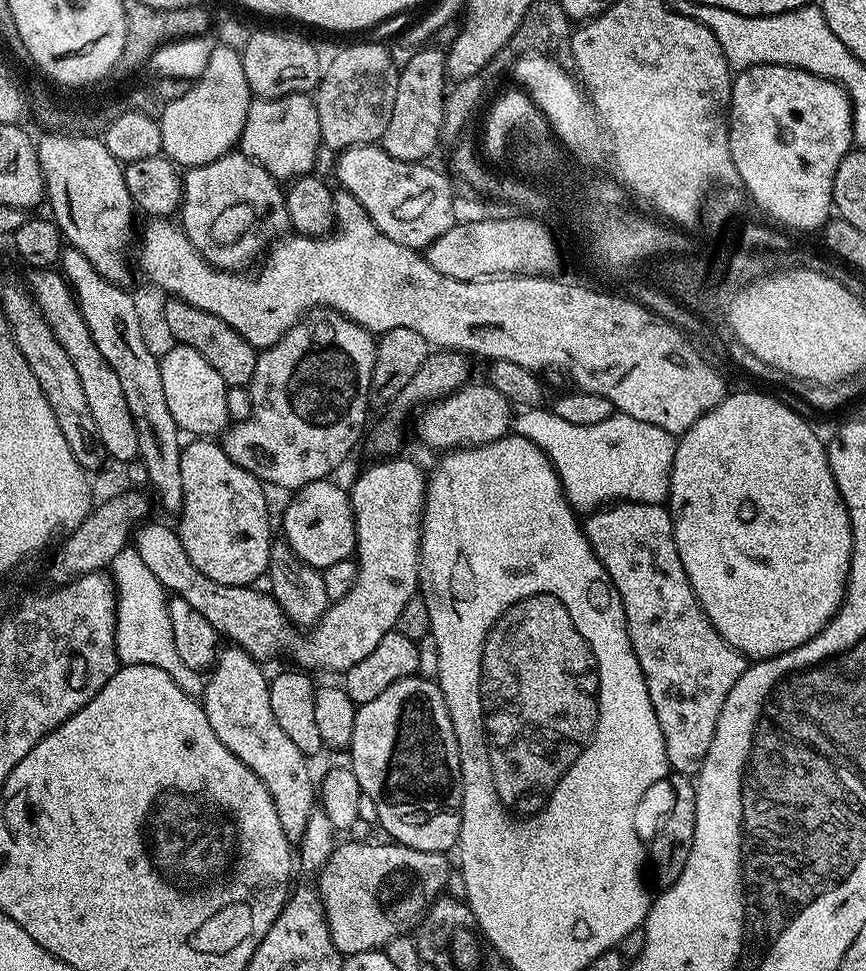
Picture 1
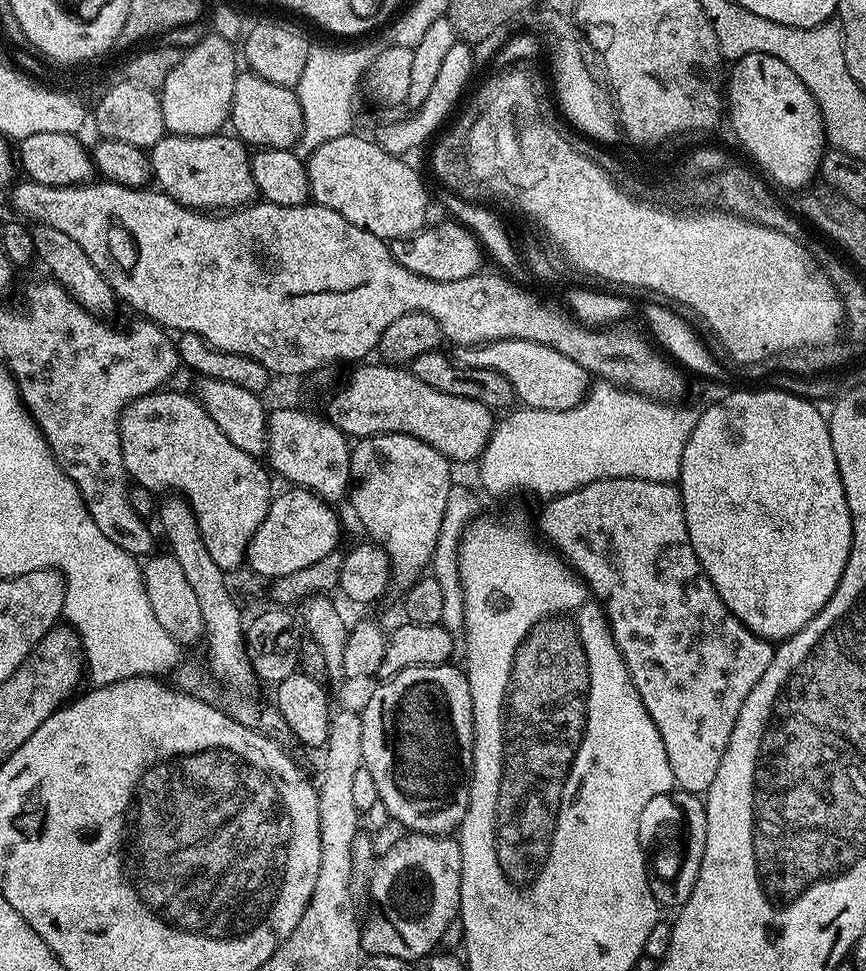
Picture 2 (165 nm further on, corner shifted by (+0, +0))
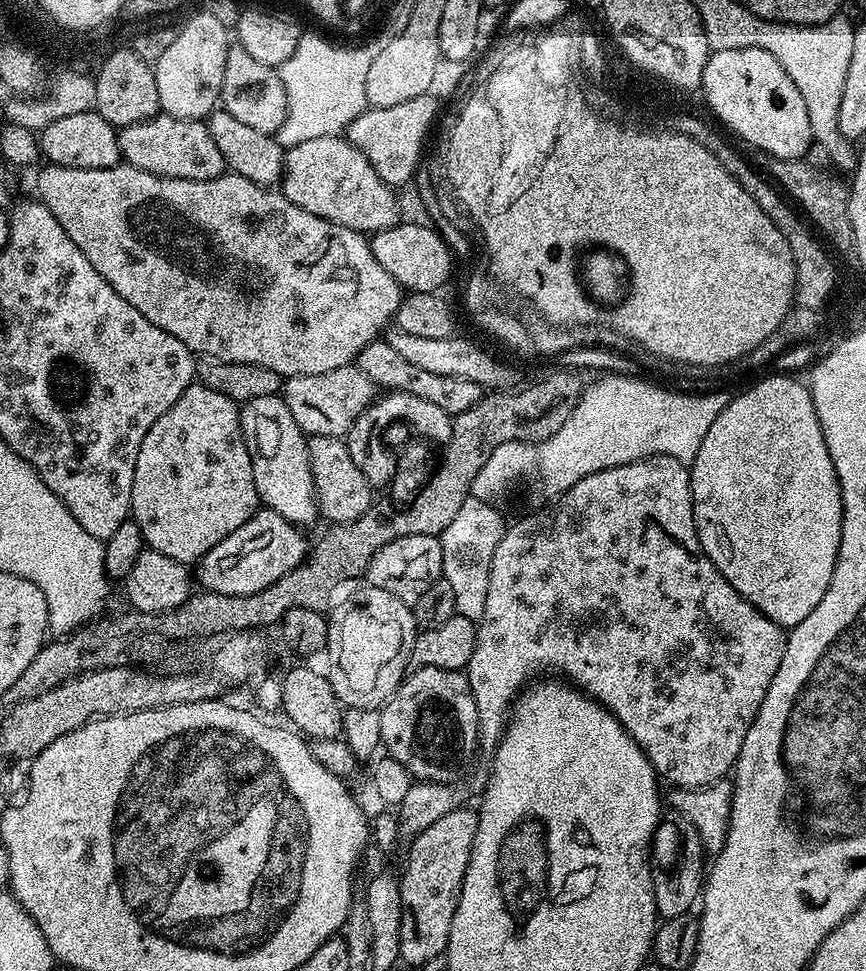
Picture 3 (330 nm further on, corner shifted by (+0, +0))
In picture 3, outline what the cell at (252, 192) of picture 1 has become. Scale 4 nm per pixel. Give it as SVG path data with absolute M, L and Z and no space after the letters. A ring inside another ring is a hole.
M157 114L134 127L119 129L118 135L121 157L138 170L146 170L155 176L183 180L209 180L225 175L226 165L222 158L222 150L218 150L214 138L210 138L210 130L204 120L183 120L177 116Z

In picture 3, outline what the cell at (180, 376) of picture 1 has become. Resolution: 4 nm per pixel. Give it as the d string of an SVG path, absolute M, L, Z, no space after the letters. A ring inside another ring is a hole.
M283 395L266 398L250 398L239 405L240 425L246 446L250 450L254 486L265 508L273 508L291 524L305 526L318 520L316 487L312 481L308 440L306 433L294 422L290 406L286 406Z

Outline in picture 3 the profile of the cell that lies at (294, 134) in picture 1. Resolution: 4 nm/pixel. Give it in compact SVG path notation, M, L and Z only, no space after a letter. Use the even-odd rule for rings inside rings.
M239 46L229 47L226 54L220 104L223 111L238 118L238 122L250 126L250 130L269 134L277 132L288 116L286 90L284 83L280 81L279 71L262 66L260 62L254 62L254 58L250 58L250 54L246 54L246 50Z

